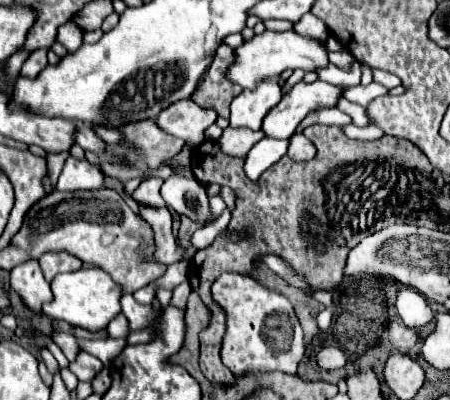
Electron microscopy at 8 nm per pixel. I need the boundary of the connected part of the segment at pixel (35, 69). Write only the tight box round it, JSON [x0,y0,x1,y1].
[19,49,47,79]

